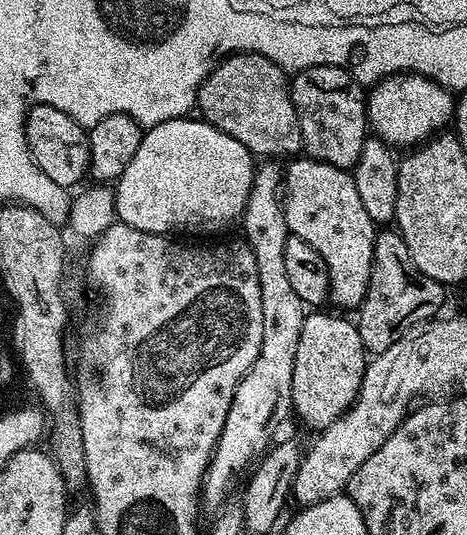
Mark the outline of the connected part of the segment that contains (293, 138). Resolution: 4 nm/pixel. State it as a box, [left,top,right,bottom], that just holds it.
[197,53,301,159]

